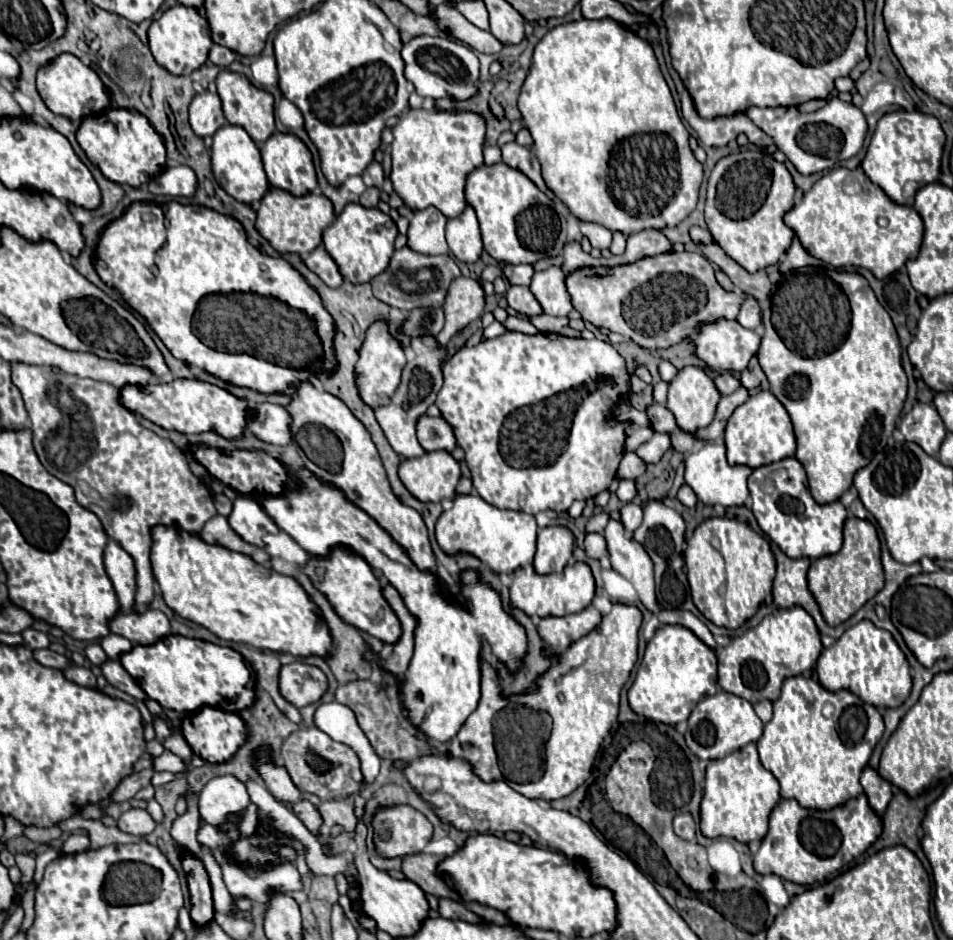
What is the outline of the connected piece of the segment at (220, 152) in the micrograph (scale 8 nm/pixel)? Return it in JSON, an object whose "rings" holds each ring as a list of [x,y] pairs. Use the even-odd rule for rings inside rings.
{"rings":[[[226,124],[214,134],[214,144],[212,144],[212,172],[218,184],[236,200],[244,204],[252,204],[262,200],[262,196],[268,192],[270,182],[266,178],[260,150],[256,142],[250,138],[250,134],[242,126],[232,126]]]}

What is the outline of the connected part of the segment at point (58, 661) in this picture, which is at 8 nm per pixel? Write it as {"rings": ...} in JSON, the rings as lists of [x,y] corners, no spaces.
{"rings":[[[32,650],[32,654],[34,654],[36,662],[40,662],[42,666],[48,666],[48,668],[60,668],[60,670],[68,666],[66,656],[60,656],[60,654],[52,652],[52,650]]]}

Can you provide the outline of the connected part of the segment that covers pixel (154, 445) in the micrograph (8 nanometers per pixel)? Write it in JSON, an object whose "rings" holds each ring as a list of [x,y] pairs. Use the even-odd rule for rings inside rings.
{"rings":[[[16,362],[16,366],[12,366],[12,384],[20,390],[26,404],[32,424],[30,430],[34,450],[42,466],[52,476],[72,486],[76,502],[96,514],[108,538],[118,542],[132,556],[136,568],[136,600],[132,612],[142,614],[154,600],[154,574],[150,566],[152,528],[158,524],[176,524],[180,530],[198,536],[202,526],[218,514],[212,492],[190,472],[186,454],[176,448],[172,440],[162,440],[152,430],[140,426],[136,414],[120,404],[120,392],[116,386],[90,378],[66,378],[64,374],[54,372],[52,366],[28,366],[22,362]]]}

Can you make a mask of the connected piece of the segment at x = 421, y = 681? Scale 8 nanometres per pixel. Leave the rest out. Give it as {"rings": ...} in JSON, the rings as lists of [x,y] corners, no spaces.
{"rings":[[[298,470],[296,482],[296,488],[280,496],[258,496],[260,504],[280,530],[288,532],[308,554],[326,558],[334,548],[350,548],[362,556],[372,570],[380,570],[398,590],[408,612],[418,622],[414,630],[414,656],[402,678],[402,704],[408,708],[410,724],[418,726],[430,740],[442,744],[452,740],[476,710],[484,648],[488,646],[490,654],[502,660],[510,674],[516,674],[522,670],[522,660],[528,654],[526,630],[512,614],[502,610],[500,594],[486,584],[476,570],[462,570],[458,590],[446,592],[438,574],[420,570],[408,558],[408,552],[392,542],[392,536],[376,524],[374,518],[368,518],[368,514],[348,502],[340,490],[326,486],[308,470]]]}

